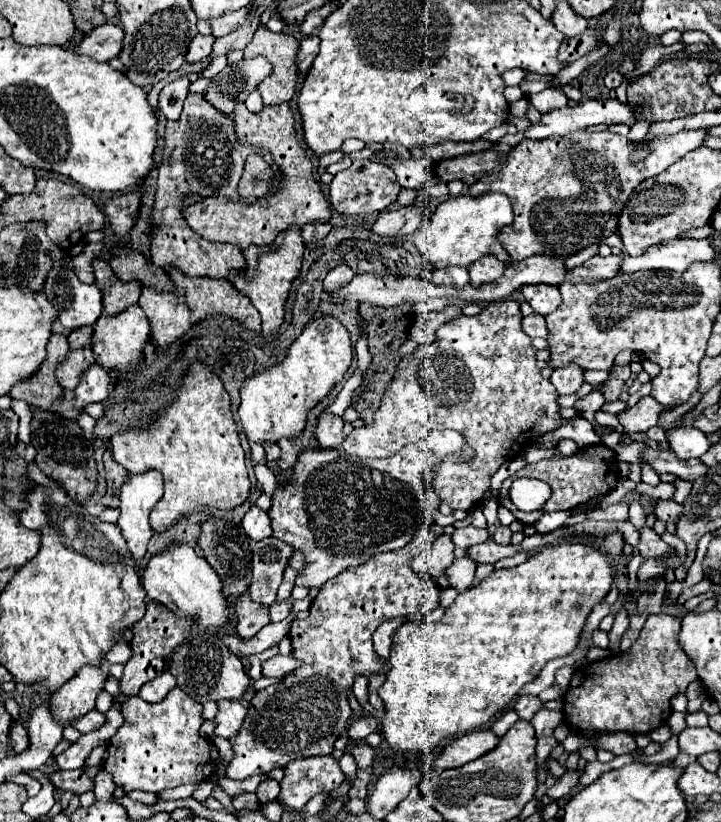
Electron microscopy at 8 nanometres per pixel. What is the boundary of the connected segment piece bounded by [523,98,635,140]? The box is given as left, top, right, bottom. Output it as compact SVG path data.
M617 98L611 100L587 100L577 106L565 106L551 110L541 116L537 124L531 124L523 138L543 140L547 136L563 136L569 132L587 130L597 124L633 124L633 110L629 104L621 104Z

